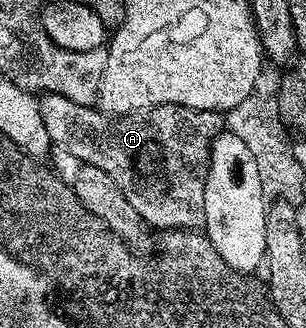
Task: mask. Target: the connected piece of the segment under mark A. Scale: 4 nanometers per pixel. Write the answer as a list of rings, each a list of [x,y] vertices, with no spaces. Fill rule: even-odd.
[[[43,94],[38,99],[38,108],[40,109],[40,117],[44,121],[44,129],[48,129],[48,137],[51,144],[55,147],[63,147],[79,159],[81,164],[91,163],[96,165],[96,169],[104,169],[104,173],[108,173],[108,177],[112,177],[112,181],[116,181],[116,185],[120,185],[120,189],[124,193],[124,197],[128,197],[128,205],[132,205],[132,209],[136,209],[136,213],[140,213],[140,217],[151,228],[162,227],[163,232],[168,231],[193,231],[201,228],[205,224],[204,217],[204,185],[208,177],[208,169],[210,168],[210,147],[214,144],[214,139],[223,130],[223,116],[216,111],[201,111],[200,109],[192,109],[184,105],[160,105],[152,107],[149,111],[139,111],[133,115],[108,115],[103,113],[97,106],[91,105],[85,107],[76,101],[68,101],[68,97],[60,97],[59,95]]]

